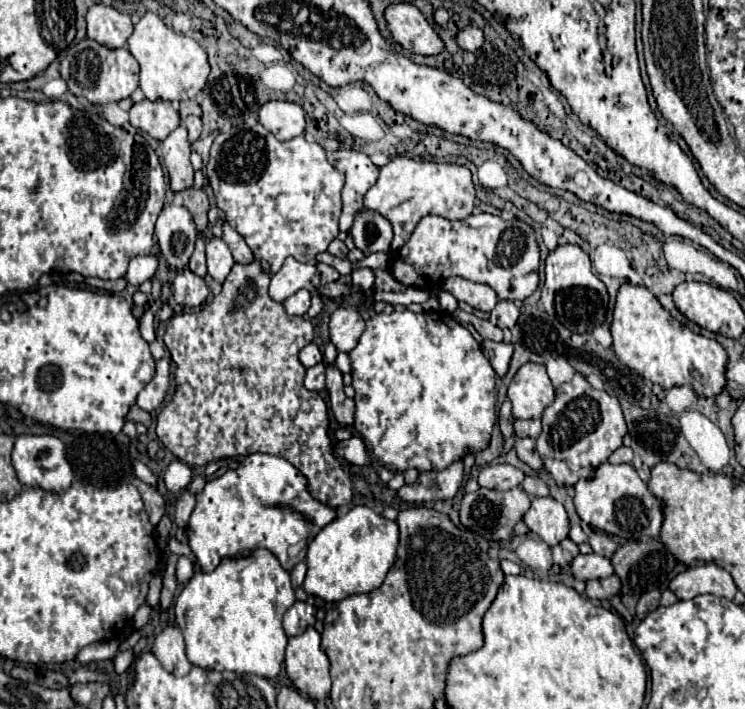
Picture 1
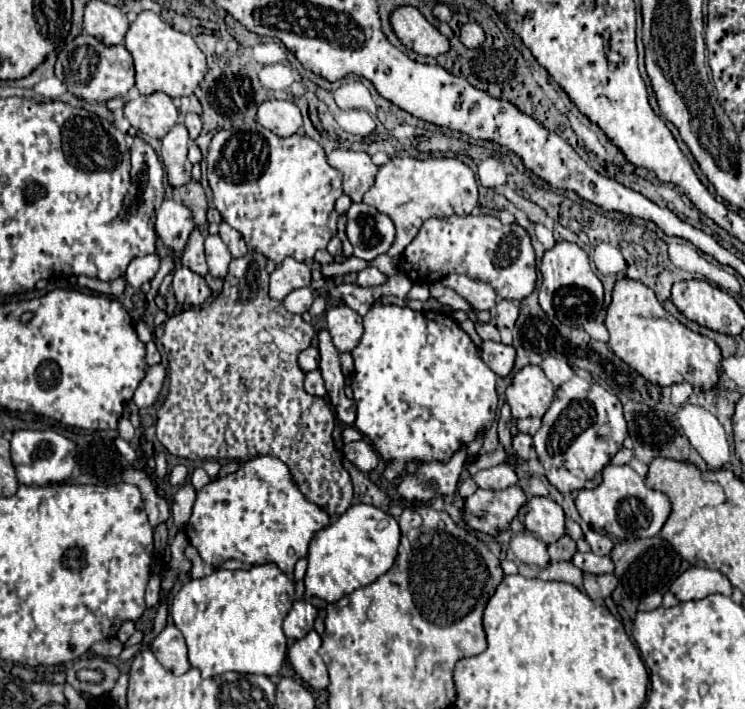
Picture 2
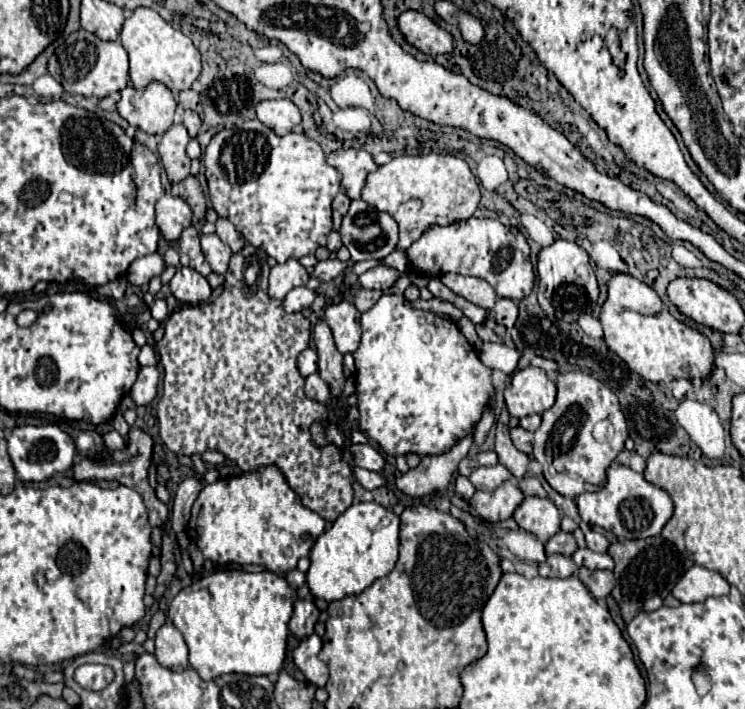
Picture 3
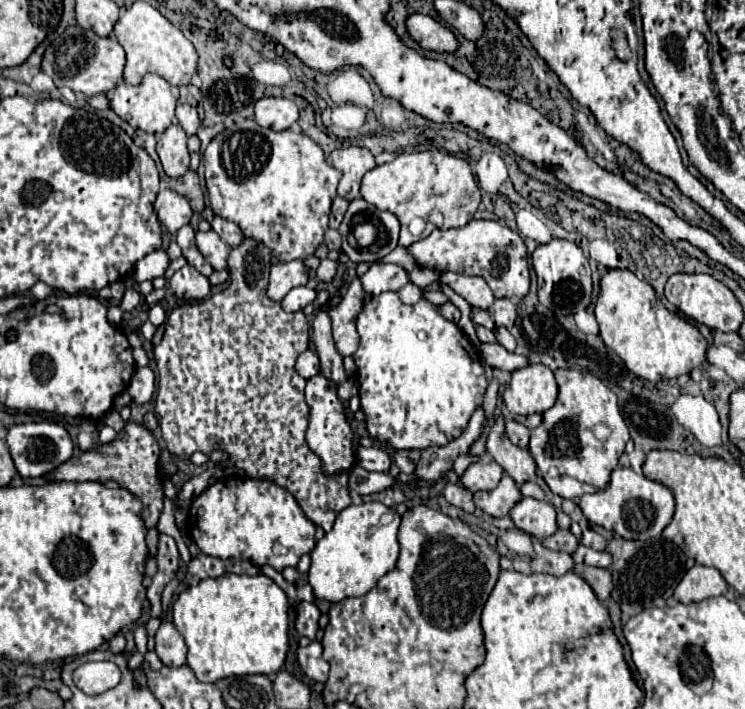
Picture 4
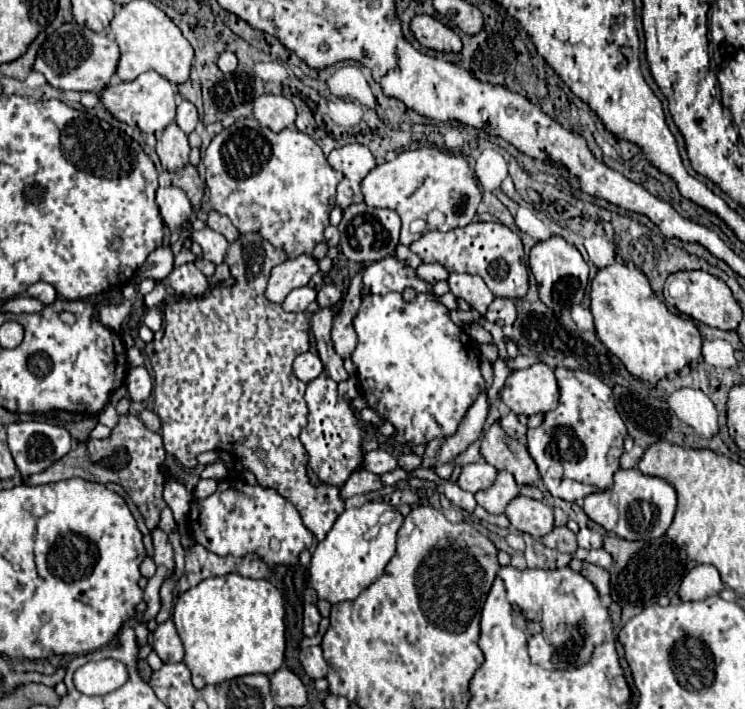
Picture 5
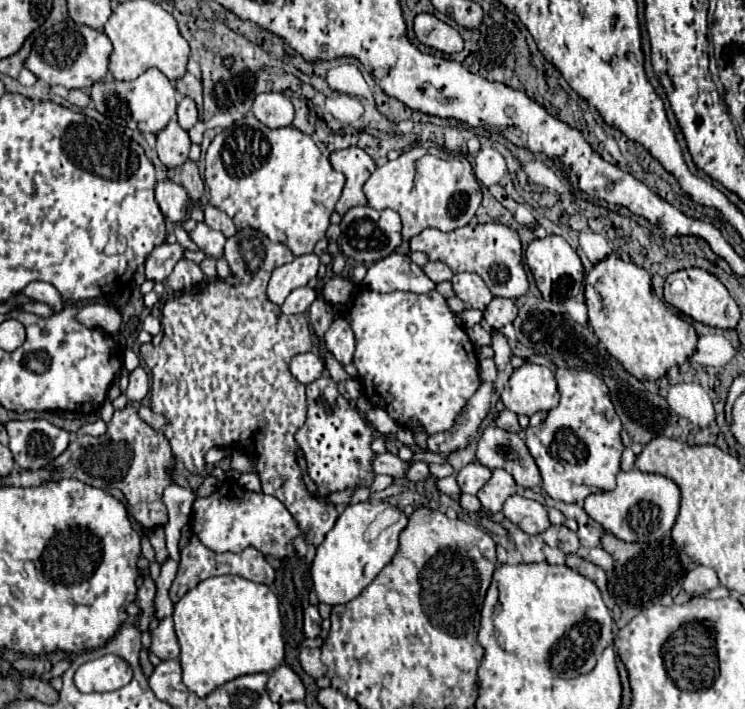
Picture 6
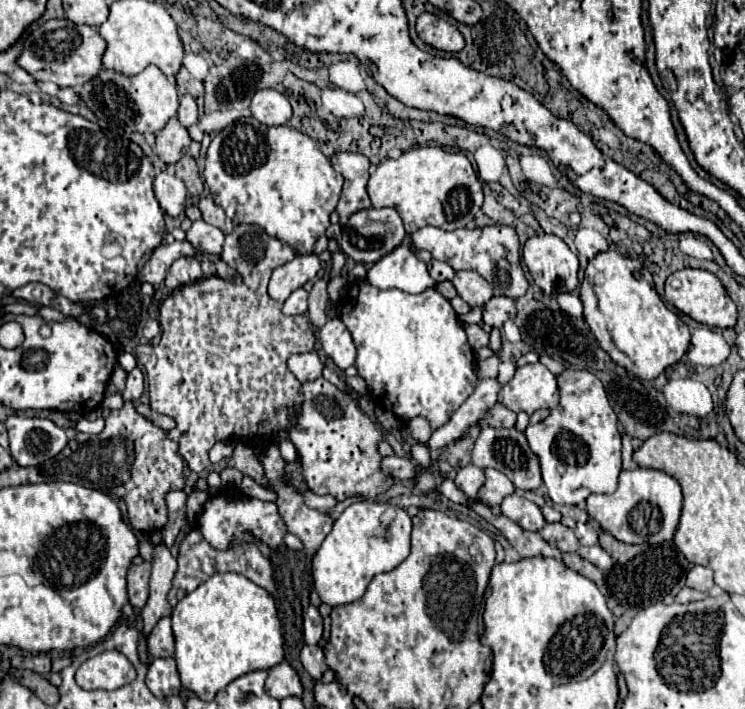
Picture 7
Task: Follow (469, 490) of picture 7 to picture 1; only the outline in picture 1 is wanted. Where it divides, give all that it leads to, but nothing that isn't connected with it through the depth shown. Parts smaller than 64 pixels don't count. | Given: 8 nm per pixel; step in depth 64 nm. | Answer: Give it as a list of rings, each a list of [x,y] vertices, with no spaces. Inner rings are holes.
[[[488,464],[478,474],[478,484],[492,490],[510,490],[522,484],[524,472],[510,464]]]

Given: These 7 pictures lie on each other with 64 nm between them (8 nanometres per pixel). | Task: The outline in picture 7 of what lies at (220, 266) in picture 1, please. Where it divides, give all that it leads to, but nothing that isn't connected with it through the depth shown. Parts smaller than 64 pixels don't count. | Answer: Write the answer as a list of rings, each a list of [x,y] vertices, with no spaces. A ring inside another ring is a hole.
[[[196,220],[192,228],[186,232],[186,240],[206,254],[220,254],[224,244],[224,234],[216,226],[206,224],[204,220]]]

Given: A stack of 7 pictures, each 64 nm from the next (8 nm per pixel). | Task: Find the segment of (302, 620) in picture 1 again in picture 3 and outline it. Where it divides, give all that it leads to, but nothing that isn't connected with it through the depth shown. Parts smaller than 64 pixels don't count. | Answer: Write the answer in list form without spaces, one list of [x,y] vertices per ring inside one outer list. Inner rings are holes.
[[[296,600],[294,602],[294,614],[288,622],[288,630],[296,638],[308,638],[314,632],[316,620],[318,620],[316,606],[306,602],[306,600]]]

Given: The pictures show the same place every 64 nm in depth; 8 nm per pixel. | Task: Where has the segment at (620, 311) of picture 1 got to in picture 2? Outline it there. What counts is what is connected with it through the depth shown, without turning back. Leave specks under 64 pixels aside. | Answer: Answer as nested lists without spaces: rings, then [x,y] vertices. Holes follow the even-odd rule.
[[[630,278],[616,282],[606,314],[606,328],[610,332],[608,344],[614,354],[652,384],[672,386],[676,382],[688,382],[700,390],[712,390],[720,380],[720,346],[680,324],[642,282]]]

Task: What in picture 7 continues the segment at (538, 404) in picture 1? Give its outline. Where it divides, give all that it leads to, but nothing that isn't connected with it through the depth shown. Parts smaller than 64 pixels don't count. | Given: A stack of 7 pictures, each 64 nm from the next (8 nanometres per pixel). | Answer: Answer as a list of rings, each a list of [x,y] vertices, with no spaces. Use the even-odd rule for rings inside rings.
[[[540,362],[516,368],[514,378],[502,388],[502,404],[512,412],[534,414],[538,408],[556,408],[556,376]]]

